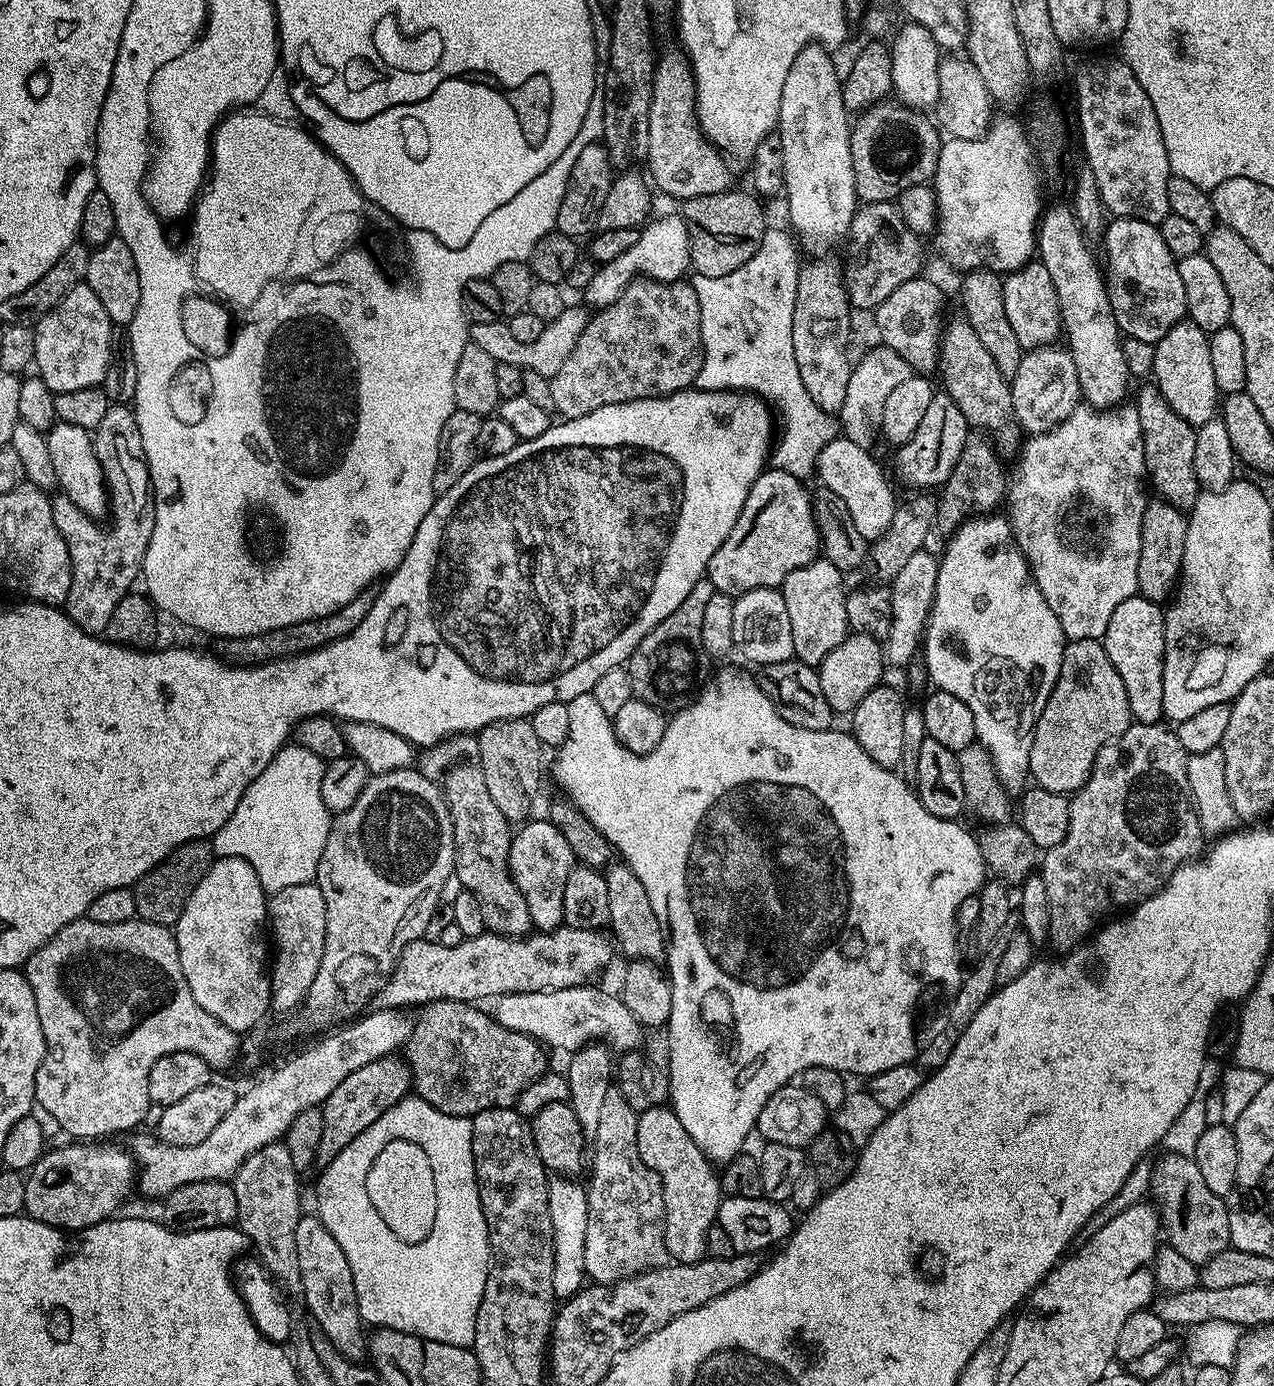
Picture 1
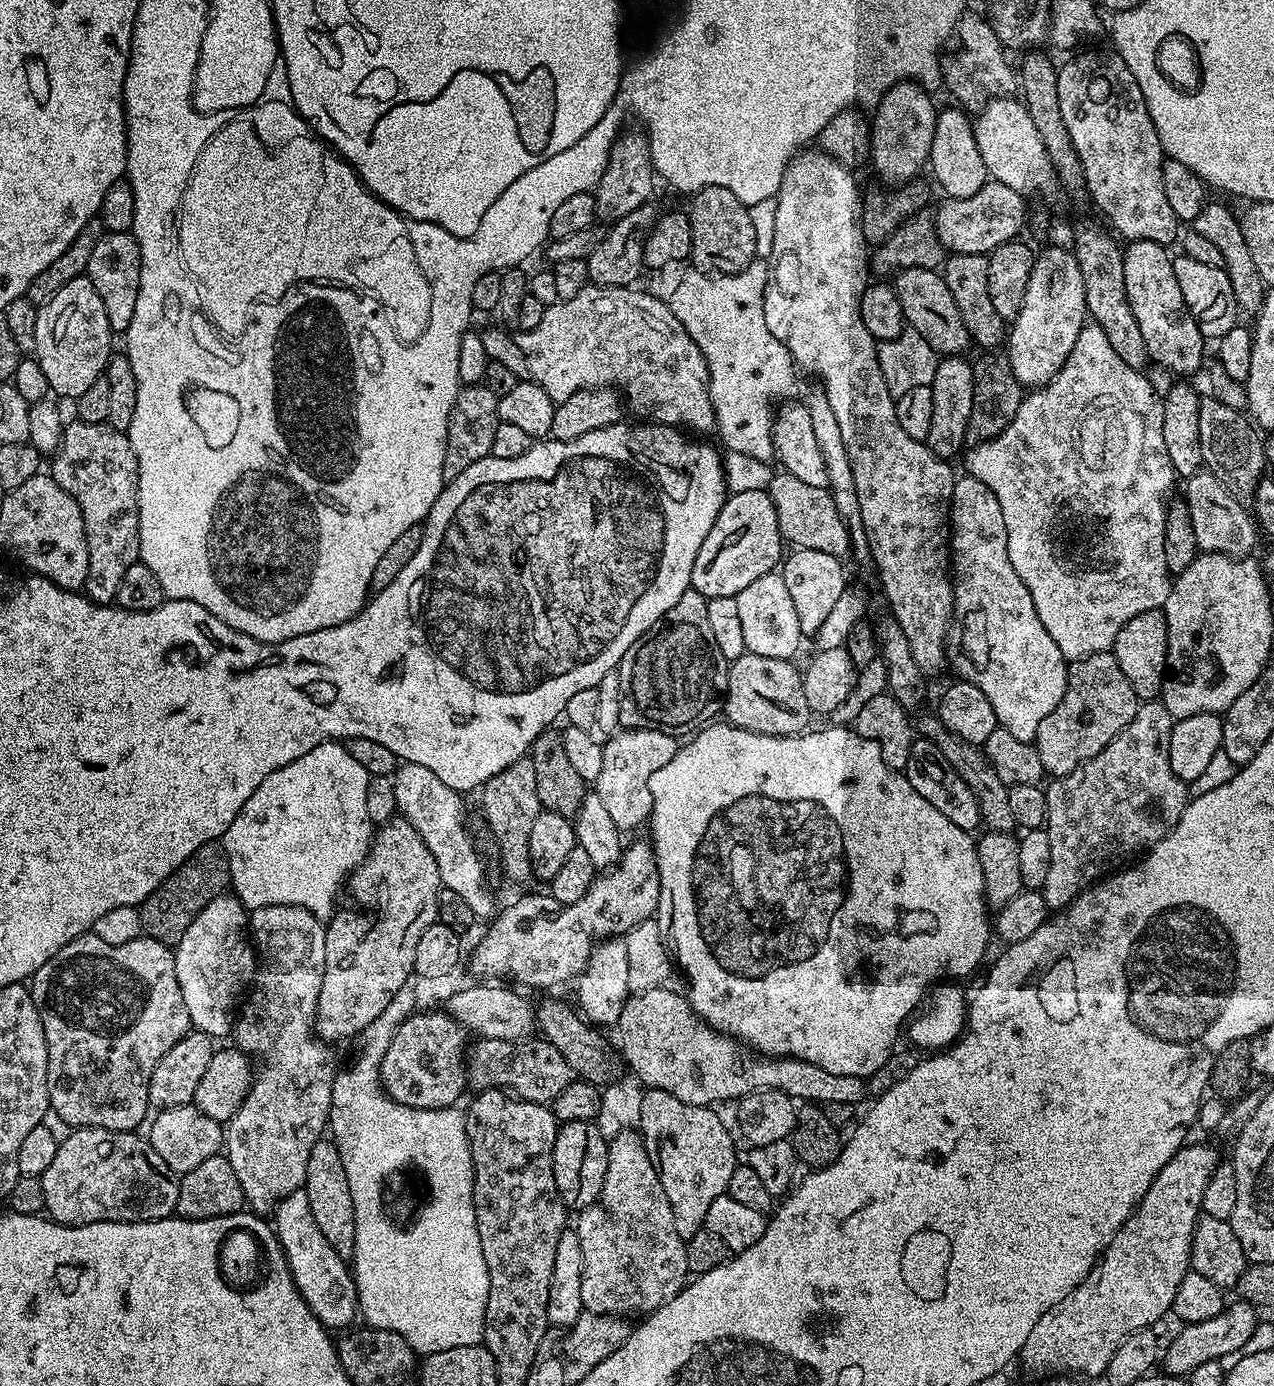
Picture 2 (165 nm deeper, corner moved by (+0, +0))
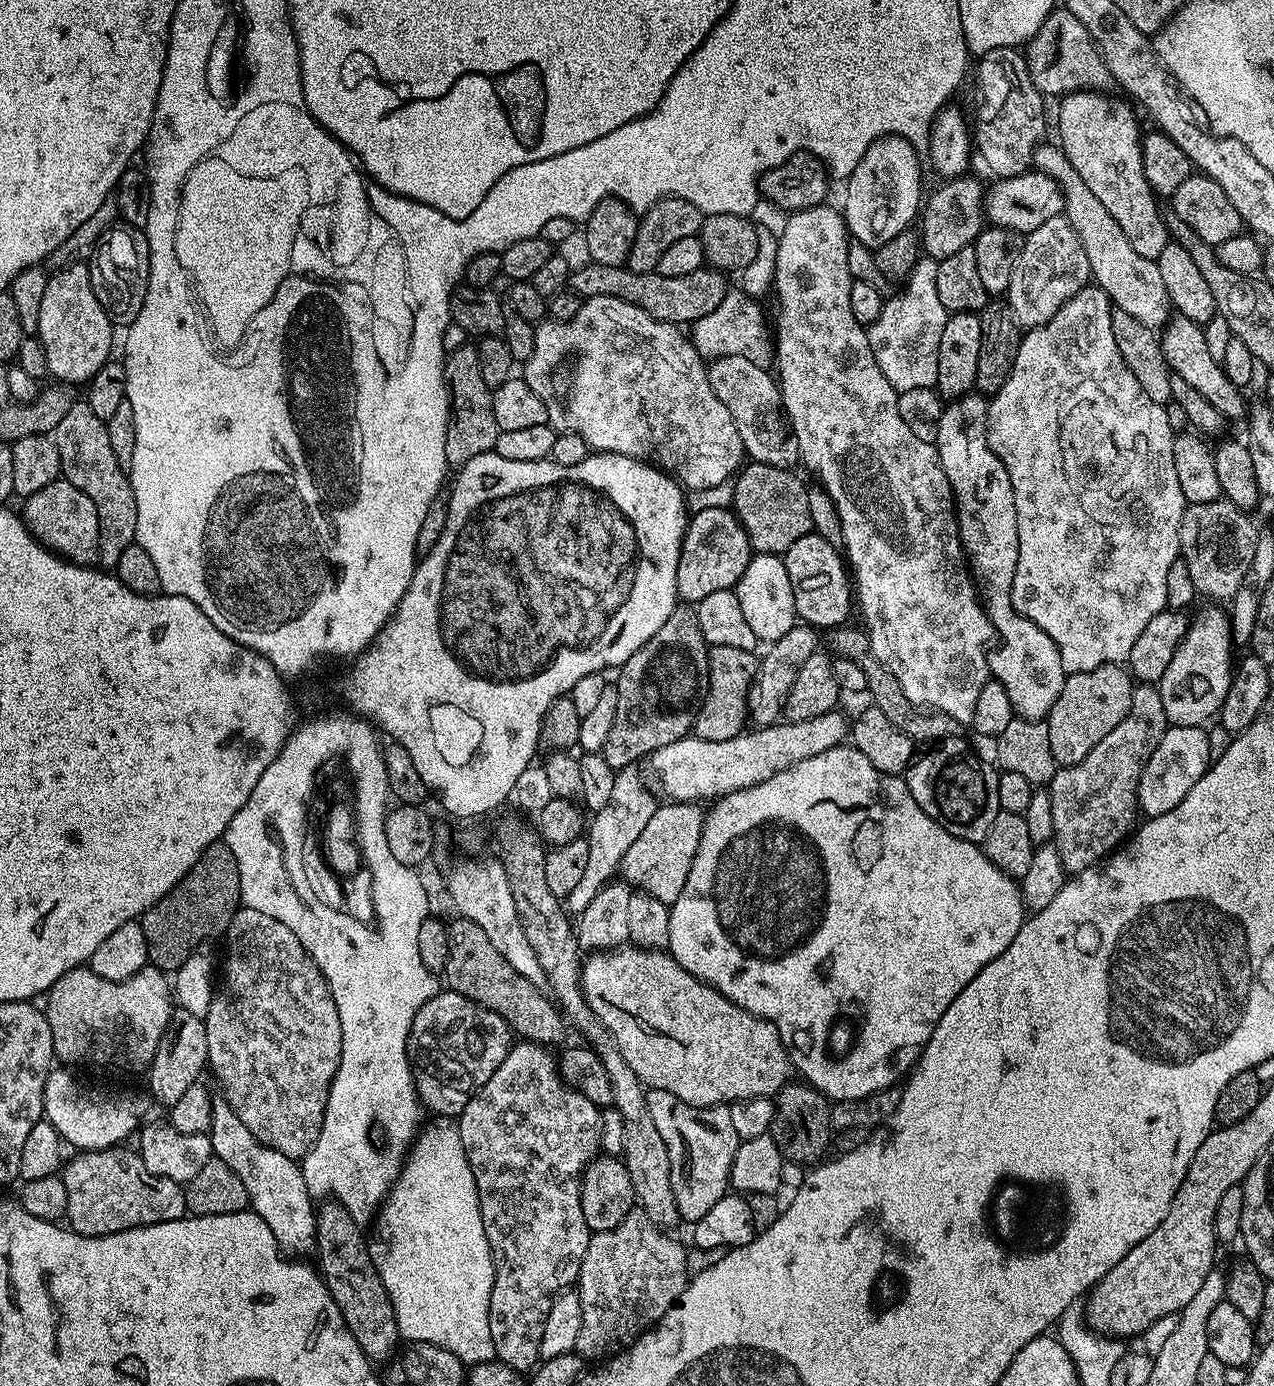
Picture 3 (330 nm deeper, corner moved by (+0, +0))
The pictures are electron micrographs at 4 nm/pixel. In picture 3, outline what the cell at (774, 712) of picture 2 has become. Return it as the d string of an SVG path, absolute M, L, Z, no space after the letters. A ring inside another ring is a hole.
M711 646L707 649L708 690L700 702L694 721L694 735L706 742L724 742L745 731L748 691L757 678L756 652L738 650L738 646Z

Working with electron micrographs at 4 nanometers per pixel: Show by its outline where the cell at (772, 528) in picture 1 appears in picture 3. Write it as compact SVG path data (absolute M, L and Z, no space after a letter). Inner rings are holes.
M722 508L691 513L678 558L677 597L695 602L714 590L735 589L753 555L752 543L735 511Z

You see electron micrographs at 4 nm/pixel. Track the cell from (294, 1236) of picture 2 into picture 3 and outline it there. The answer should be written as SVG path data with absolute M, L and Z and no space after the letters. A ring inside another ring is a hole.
M226 1102L213 1103L206 1135L212 1143L213 1157L226 1162L230 1170L242 1178L251 1211L259 1214L262 1222L270 1226L281 1249L288 1254L311 1253L316 1247L317 1209L314 1207L313 1196L306 1190L300 1164L293 1157L258 1142L258 1138L250 1134L248 1127L242 1123L242 1118L238 1118L238 1114L234 1114Z

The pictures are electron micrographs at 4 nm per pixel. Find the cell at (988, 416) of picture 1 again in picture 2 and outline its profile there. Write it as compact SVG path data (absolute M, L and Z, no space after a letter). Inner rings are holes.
M912 267L897 273L892 282L896 292L896 297L899 300L899 305L902 306L905 323L916 333L922 334L933 349L941 357L959 356L966 352L966 348L971 347L971 336L966 330L962 314L958 311L958 306L954 303L954 298L950 295L950 288L946 285L943 275L933 268Z

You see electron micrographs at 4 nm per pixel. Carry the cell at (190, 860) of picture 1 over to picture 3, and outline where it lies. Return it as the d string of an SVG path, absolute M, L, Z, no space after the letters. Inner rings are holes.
M223 842L206 846L202 858L198 858L198 862L190 866L184 877L159 902L150 906L150 910L146 910L143 916L139 917L138 923L142 926L142 934L146 934L148 964L165 974L175 974L182 966L182 962L186 962L186 958L190 958L190 954L203 945L200 944L203 940L208 940L211 936L223 937L227 933L239 907L241 907L240 875L234 853L228 844Z

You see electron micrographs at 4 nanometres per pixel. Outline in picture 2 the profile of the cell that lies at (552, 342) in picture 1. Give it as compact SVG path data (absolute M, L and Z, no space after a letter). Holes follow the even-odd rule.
M589 286L574 298L547 305L542 322L516 336L518 346L522 346L522 354L526 354L529 377L557 402L588 388L624 388L623 399L627 407L629 404L640 415L637 417L647 418L653 424L668 424L671 428L687 430L692 434L711 433L716 427L715 410L708 393L708 370L702 352L665 301L663 304L658 297L636 290L632 286Z

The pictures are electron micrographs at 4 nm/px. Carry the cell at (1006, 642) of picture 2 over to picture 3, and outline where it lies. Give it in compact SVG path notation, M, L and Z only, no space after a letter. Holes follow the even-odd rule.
M980 394L957 396L944 404L944 413L938 422L938 438L935 446L956 502L956 521L960 527L960 544L964 548L968 571L978 589L988 619L992 621L992 631L998 640L1000 636L1000 645L988 652L988 670L991 679L998 681L1006 689L1013 713L1019 719L1044 720L1054 702L1058 702L1058 694L1062 694L1066 673L1062 666L1062 658L1058 654L1058 646L1054 646L1051 638L1042 630L1038 630L1034 622L1030 622L1014 610L1012 587L1014 570L1018 566L1018 514L1014 506L1014 486L1010 486L1010 474L1006 474L1006 466L1002 466L998 454L990 450L989 401L983 395L980 395L981 397L976 395Z

